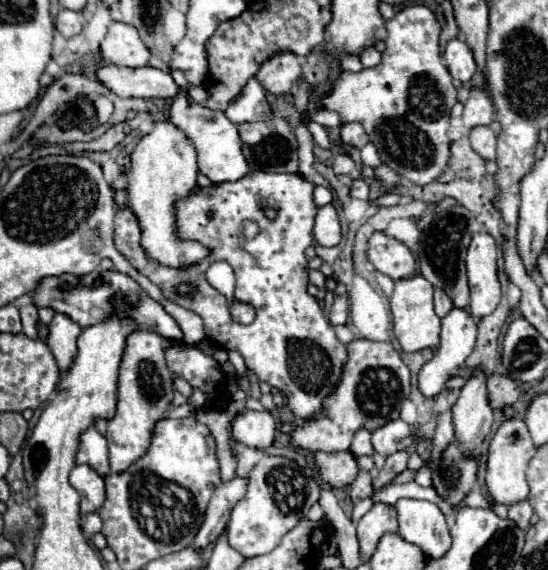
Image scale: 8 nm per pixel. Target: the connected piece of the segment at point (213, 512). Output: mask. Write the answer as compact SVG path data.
M235 476L233 480L221 482L215 488L211 502L207 506L207 512L205 512L203 526L201 526L199 534L195 536L193 546L199 546L199 550L201 550L225 532L227 518L231 516L233 506L245 496L245 492L247 492L247 476Z

